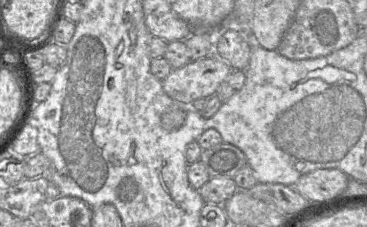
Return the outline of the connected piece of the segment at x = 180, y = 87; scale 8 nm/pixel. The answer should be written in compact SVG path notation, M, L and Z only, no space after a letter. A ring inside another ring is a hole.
M212 54L197 61L190 61L181 68L174 69L162 81L162 85L165 93L180 105L191 105L198 99L215 95L232 71L233 69L226 62Z

